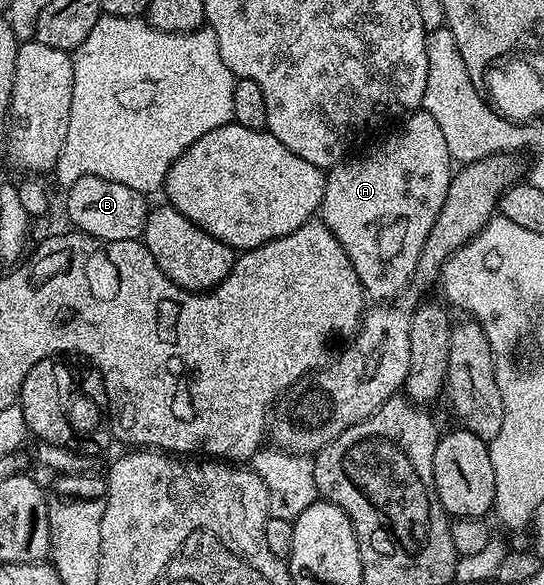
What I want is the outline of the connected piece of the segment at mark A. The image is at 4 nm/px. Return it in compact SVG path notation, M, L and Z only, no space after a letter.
M416 111L406 118L380 145L372 147L360 157L348 156L338 161L333 168L326 170L325 195L321 206L321 220L327 224L329 231L345 247L353 271L357 271L363 292L372 302L387 303L407 284L412 284L415 268L425 239L441 211L447 198L449 183L453 176L453 160L441 127L431 114Z

